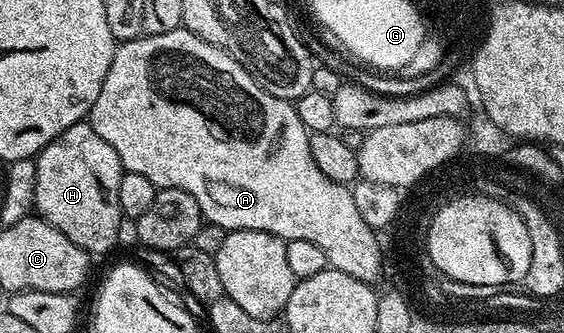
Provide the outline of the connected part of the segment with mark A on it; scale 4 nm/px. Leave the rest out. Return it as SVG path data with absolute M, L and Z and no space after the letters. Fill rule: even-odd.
M183 26L167 34L154 36L142 34L135 40L120 41L113 55L111 70L107 70L107 78L103 78L103 90L99 90L99 98L95 98L95 106L89 111L87 122L93 127L95 134L99 134L99 138L103 138L103 142L107 142L107 146L111 146L115 154L119 154L119 162L124 171L143 174L143 178L151 178L151 182L159 190L162 188L187 190L187 194L191 194L195 202L199 202L202 217L208 223L210 220L215 227L221 228L220 230L225 232L263 230L275 234L284 241L303 238L306 242L315 242L315 246L323 249L323 254L327 254L329 259L330 268L339 270L343 274L351 274L351 278L359 278L364 284L376 285L377 279L383 276L383 255L377 244L377 232L371 226L367 226L367 222L363 222L359 209L355 207L352 191L346 185L327 178L322 170L319 170L309 145L311 133L303 126L296 107L288 100L280 100L267 94L267 90L263 90L263 86L259 86L259 82L255 82L251 74L243 70L239 62L235 62L235 58L231 58L221 48L211 46L211 42L203 42L203 38L191 34Z

